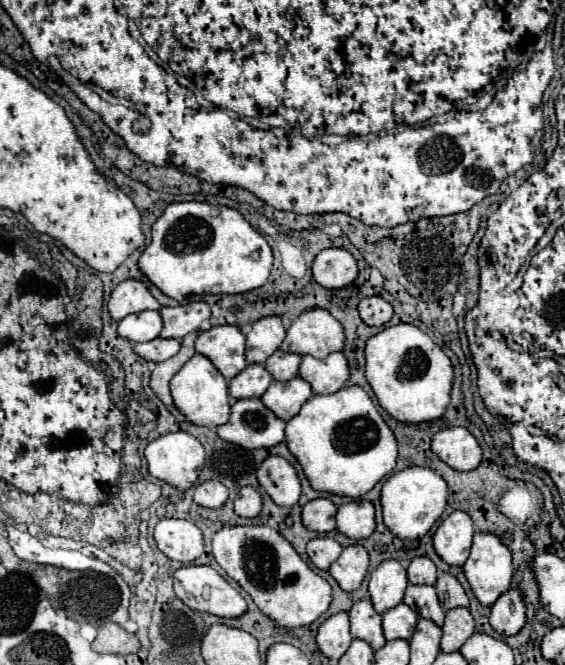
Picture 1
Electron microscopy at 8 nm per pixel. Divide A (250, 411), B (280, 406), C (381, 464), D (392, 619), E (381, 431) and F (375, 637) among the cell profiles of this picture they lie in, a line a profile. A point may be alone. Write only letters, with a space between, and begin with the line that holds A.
A
B
C E
D
F

